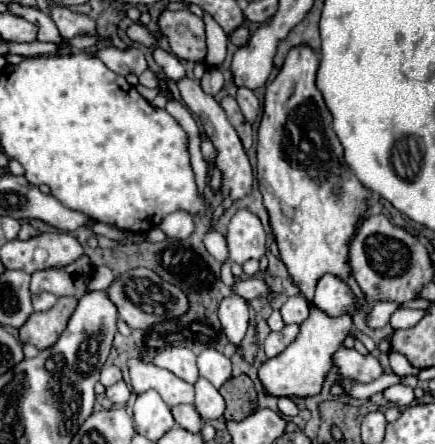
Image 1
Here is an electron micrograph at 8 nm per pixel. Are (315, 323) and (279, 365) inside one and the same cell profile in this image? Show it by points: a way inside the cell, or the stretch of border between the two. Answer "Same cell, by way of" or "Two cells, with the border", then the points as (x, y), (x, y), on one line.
Same cell, by way of (306, 346)

